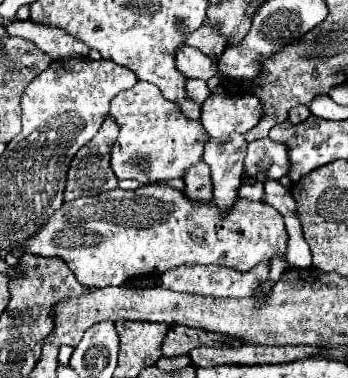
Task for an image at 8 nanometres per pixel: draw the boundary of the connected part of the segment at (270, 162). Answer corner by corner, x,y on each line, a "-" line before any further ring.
270,137
256,139
248,145
244,173
256,177
256,181
264,179
280,179
290,171
290,149
288,145
274,141

